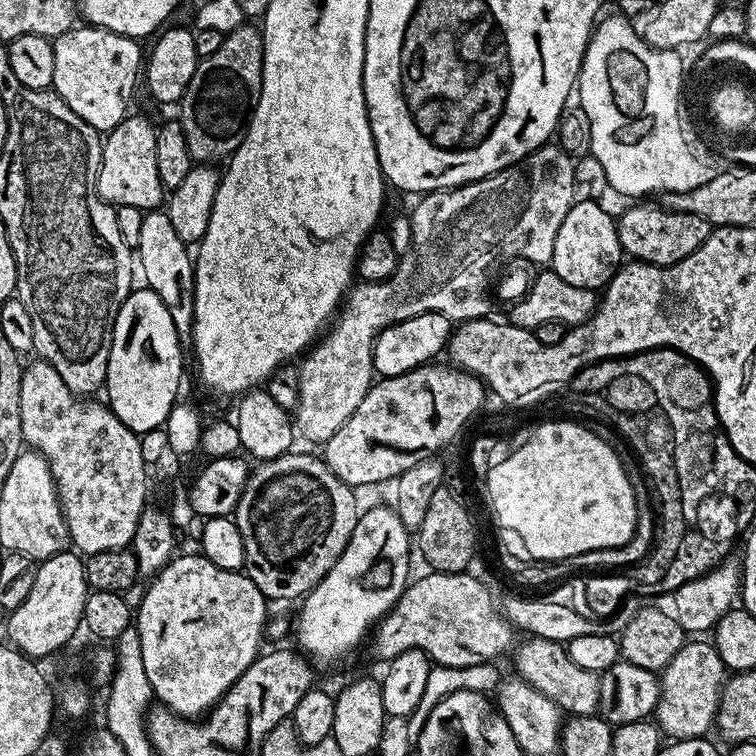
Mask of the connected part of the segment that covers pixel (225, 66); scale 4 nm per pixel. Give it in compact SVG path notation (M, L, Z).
M248 22L225 33L218 50L197 63L194 77L178 104L178 119L193 163L210 166L236 152L261 94L263 65L263 33L259 27L254 28Z

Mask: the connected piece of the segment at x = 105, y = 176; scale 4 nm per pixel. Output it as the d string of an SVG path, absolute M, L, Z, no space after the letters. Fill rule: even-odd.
M129 115L117 128L103 137L100 169L96 175L96 195L113 206L134 206L141 210L156 210L165 203L166 190L158 178L154 158L157 129L140 116Z

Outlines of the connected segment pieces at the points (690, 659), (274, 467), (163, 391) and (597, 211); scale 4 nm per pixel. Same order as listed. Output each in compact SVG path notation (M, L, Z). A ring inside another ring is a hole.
M704 638L689 639L670 658L663 672L658 676L660 697L656 703L654 723L665 737L673 741L699 740L713 731L716 722L716 711L720 705L720 691L724 689L726 669L718 654L715 643L704 641Z
M289 451L273 460L259 461L248 473L248 481L234 513L242 534L243 571L252 579L254 586L262 590L264 597L272 602L296 602L307 596L312 587L332 569L334 562L338 562L346 542L350 542L350 534L358 519L356 496L352 493L355 491L343 484L319 455L303 456L296 451Z
M147 286L129 292L118 310L112 331L106 404L131 432L145 434L167 425L168 416L178 400L176 391L180 388L180 375L184 372L180 348L182 342L174 330L174 321L158 294Z
M577 199L566 218L562 218L562 226L558 226L558 238L554 238L554 254L550 261L551 271L556 272L562 282L570 282L570 286L600 290L621 267L620 256L620 229L614 216L592 200Z

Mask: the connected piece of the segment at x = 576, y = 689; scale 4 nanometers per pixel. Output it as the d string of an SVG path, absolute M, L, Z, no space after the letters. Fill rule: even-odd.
M535 638L525 639L525 644L516 652L516 672L519 679L524 680L534 690L546 694L560 707L561 713L574 716L591 716L600 707L598 702L597 673L590 670L582 670L571 660L567 647L557 640L538 640Z

